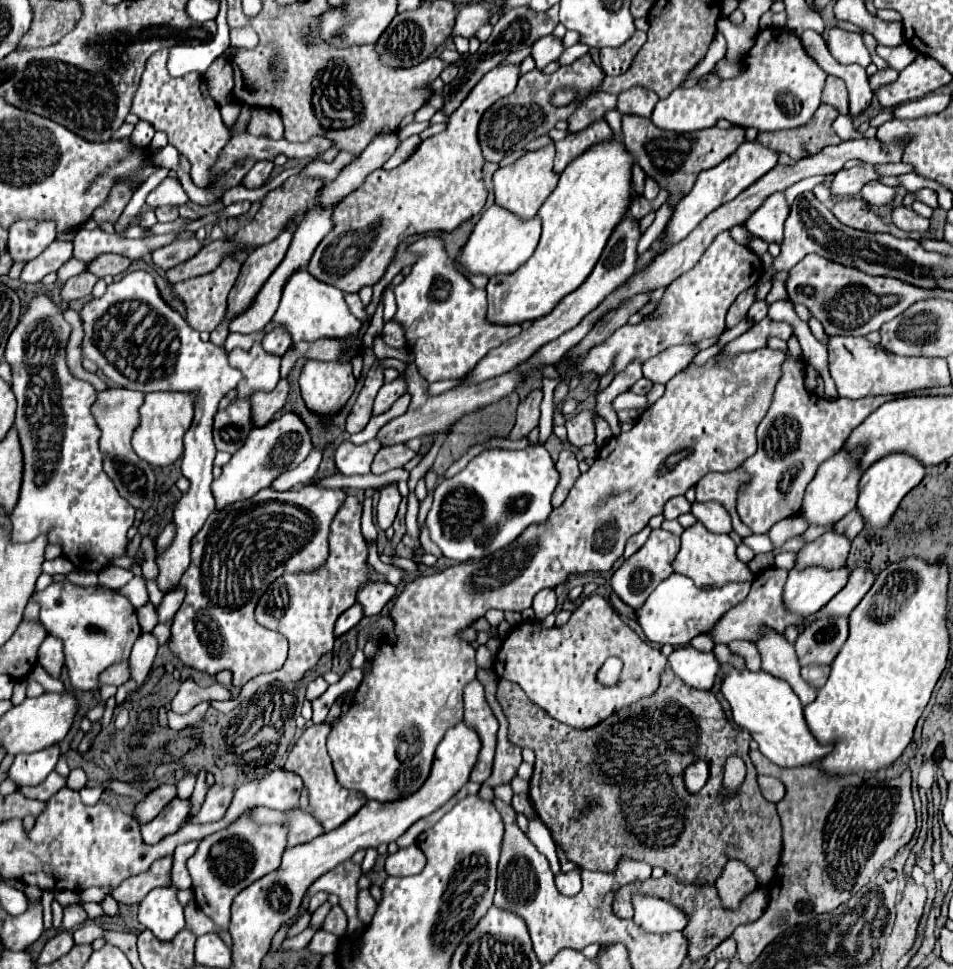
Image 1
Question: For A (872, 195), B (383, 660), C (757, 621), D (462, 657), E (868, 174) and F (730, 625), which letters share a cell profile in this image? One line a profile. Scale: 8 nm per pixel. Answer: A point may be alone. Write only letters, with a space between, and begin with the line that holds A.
A
B D
C F
E

